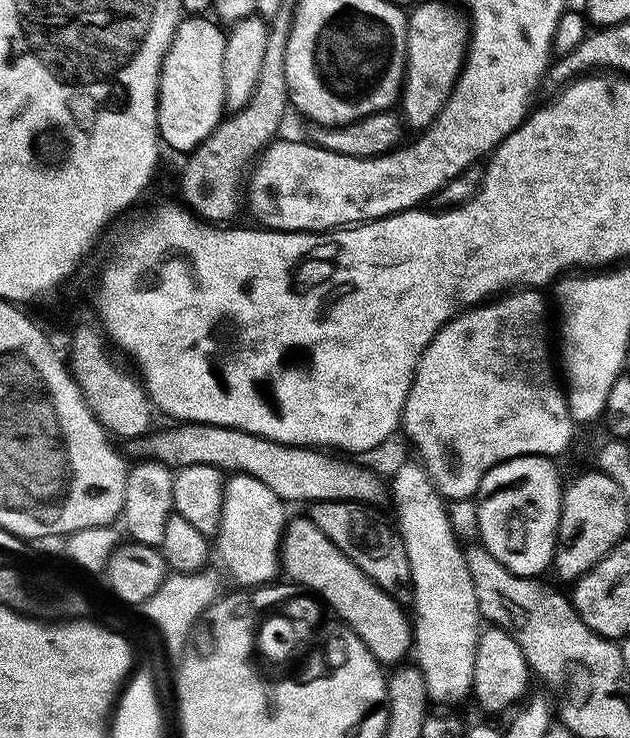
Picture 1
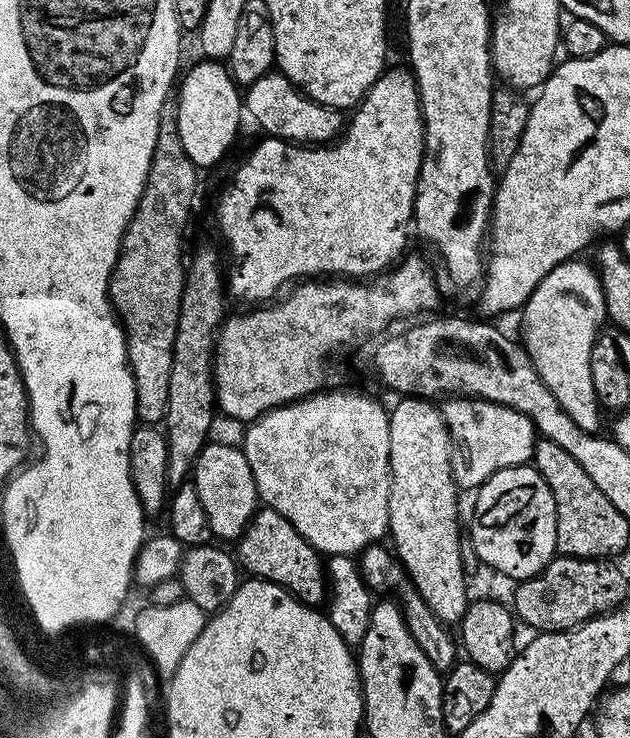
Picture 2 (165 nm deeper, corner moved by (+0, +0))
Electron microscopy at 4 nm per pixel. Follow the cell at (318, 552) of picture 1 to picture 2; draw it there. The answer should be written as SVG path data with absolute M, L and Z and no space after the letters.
M261 507L257 511L240 535L234 555L239 567L249 577L282 586L306 605L316 606L320 599L325 599L325 561L321 553L316 552L314 546L310 546L310 542L306 542L306 538L302 538L302 534L298 534L298 530L294 530L275 507Z

